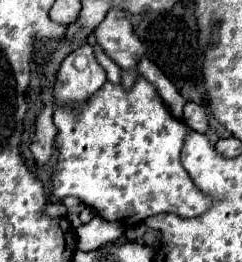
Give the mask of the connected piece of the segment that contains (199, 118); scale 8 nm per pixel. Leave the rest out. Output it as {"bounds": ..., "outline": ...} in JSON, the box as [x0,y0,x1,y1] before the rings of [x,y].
{"bounds":[183,102,207,132],"outline":[[[187,102],[185,104],[185,112],[183,112],[183,122],[191,128],[191,130],[195,130],[195,132],[205,132],[207,130],[207,114],[205,114],[205,110],[199,106],[199,104],[195,104],[195,102]]]}

